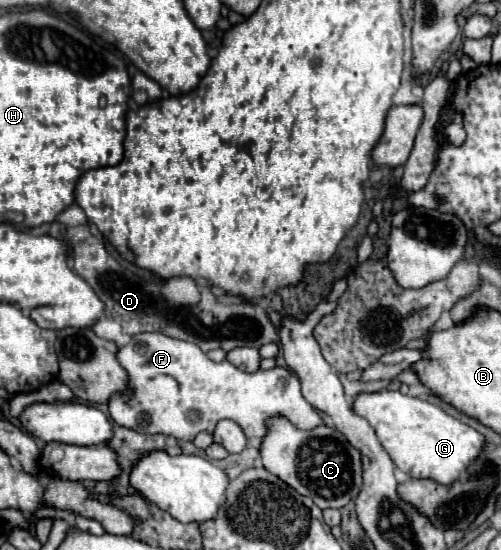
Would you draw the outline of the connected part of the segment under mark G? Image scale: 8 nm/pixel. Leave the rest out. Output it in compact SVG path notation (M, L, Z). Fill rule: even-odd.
M398 390L360 392L354 398L352 410L370 422L392 462L412 478L432 478L440 484L452 484L480 454L484 442L482 434L448 416L436 404L406 396Z

